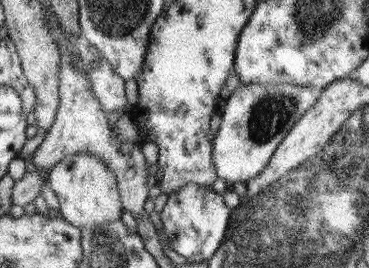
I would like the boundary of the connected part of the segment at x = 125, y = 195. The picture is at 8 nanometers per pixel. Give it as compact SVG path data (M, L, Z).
M62 61L59 96L60 104L55 122L49 128L41 146L37 148L36 154L33 156L33 164L38 170L50 170L63 158L67 158L69 154L93 154L116 176L123 209L131 212L135 220L143 215L148 215L144 212L144 204L149 198L149 189L147 188L150 176L149 165L145 164L146 160L139 158L139 152L121 150L123 142L117 139L117 135L109 126L109 116L103 111L99 99L95 97L93 85L91 85L87 73L79 72L76 68L71 68L69 62Z

